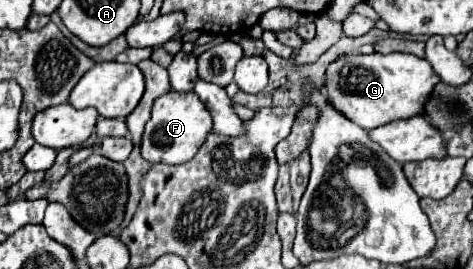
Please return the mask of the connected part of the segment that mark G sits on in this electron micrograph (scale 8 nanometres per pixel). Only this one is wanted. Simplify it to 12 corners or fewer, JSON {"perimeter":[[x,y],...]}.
{"perimeter":[[409,53],[329,65],[325,95],[371,131],[423,115],[439,77]]}

